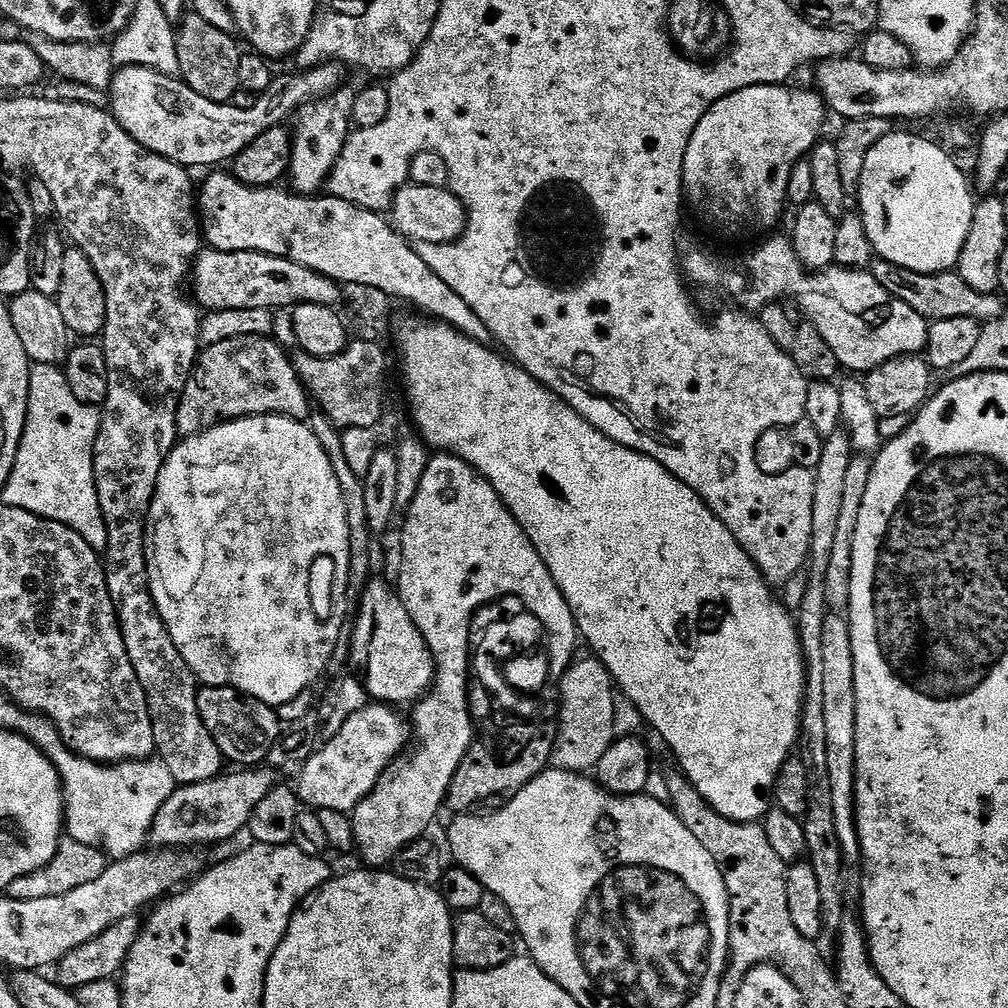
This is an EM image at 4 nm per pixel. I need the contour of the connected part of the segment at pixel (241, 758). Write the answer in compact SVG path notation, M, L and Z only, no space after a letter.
M201 687L197 691L198 714L210 730L214 742L218 742L218 750L224 756L225 761L234 763L236 766L260 766L267 761L268 751L276 744L276 739L280 737L282 731L282 721L277 709L271 704L263 704L260 700L255 700L252 696L246 696L243 692L236 692L233 688L209 688Z

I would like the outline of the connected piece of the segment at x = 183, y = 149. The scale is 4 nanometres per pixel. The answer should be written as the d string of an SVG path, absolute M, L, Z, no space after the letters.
M329 62L327 64L317 64L315 66L305 67L304 72L292 72L289 76L280 76L280 74L273 75L270 86L264 93L259 97L260 100L257 104L252 104L249 108L239 108L236 102L229 102L226 104L219 104L214 102L210 98L202 98L202 94L198 94L194 89L185 84L183 79L177 78L175 76L167 76L165 73L160 73L156 69L147 68L146 65L126 65L124 67L117 67L113 74L112 85L110 87L110 111L115 116L118 123L120 123L123 128L133 136L139 144L142 145L146 150L150 150L154 154L158 154L162 158L167 160L172 160L175 164L182 164L185 168L189 170L195 170L195 168L204 168L207 164L214 164L210 166L220 166L220 164L225 160L225 162L231 161L235 158L238 153L242 150L246 150L246 146L250 146L250 142L254 142L254 138L258 138L258 134L265 132L267 128L276 128L285 123L284 119L295 117L296 113L299 111L303 104L308 104L312 100L320 100L324 97L330 95L332 92L336 92L344 83L344 72L346 73L345 65L338 64L335 62Z

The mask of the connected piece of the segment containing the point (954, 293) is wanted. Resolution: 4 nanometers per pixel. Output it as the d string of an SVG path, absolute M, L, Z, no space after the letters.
M876 258L870 269L872 277L896 300L906 302L910 310L918 310L926 321L941 320L942 318L974 318L981 322L996 320L1006 310L1006 304L999 300L996 292L973 290L966 282L962 282L959 272L931 272L924 274L918 270L906 270L902 266L894 266L890 262Z

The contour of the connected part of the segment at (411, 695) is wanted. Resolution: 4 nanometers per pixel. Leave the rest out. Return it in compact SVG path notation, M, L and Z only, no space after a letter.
M369 579L358 605L360 613L352 628L350 664L361 672L364 689L373 701L389 706L411 705L431 688L432 679L436 676L436 663L426 638L422 638L410 614L406 614L399 591L386 581L376 579Z

